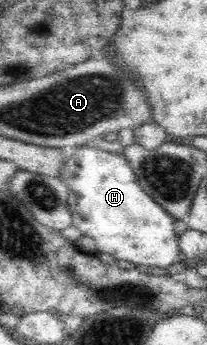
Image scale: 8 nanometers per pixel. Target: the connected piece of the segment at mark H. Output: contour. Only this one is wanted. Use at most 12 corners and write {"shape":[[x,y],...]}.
{"shape":[[83,145],[58,179],[72,224],[128,266],[167,268],[174,219],[130,161]]}

